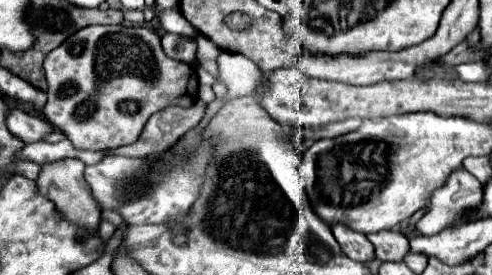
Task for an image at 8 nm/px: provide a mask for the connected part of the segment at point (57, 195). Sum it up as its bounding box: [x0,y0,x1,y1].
[37,159,99,229]

